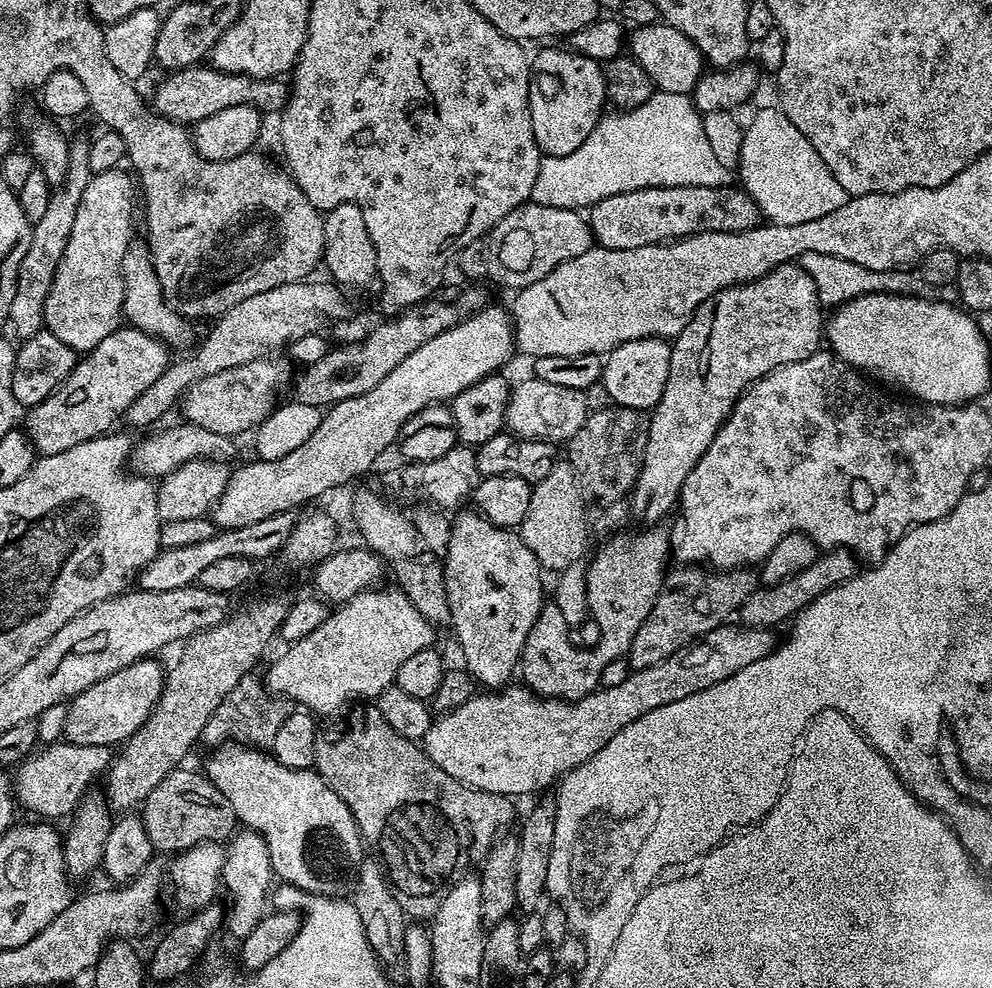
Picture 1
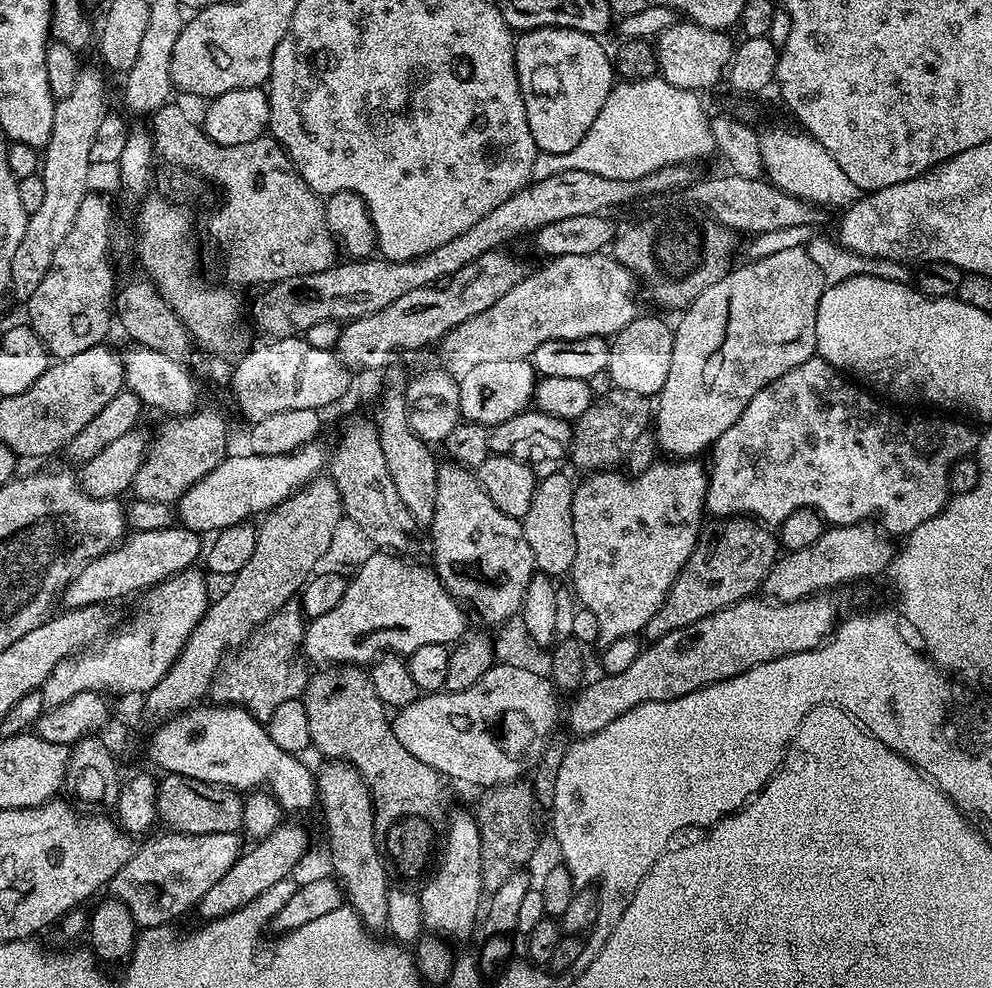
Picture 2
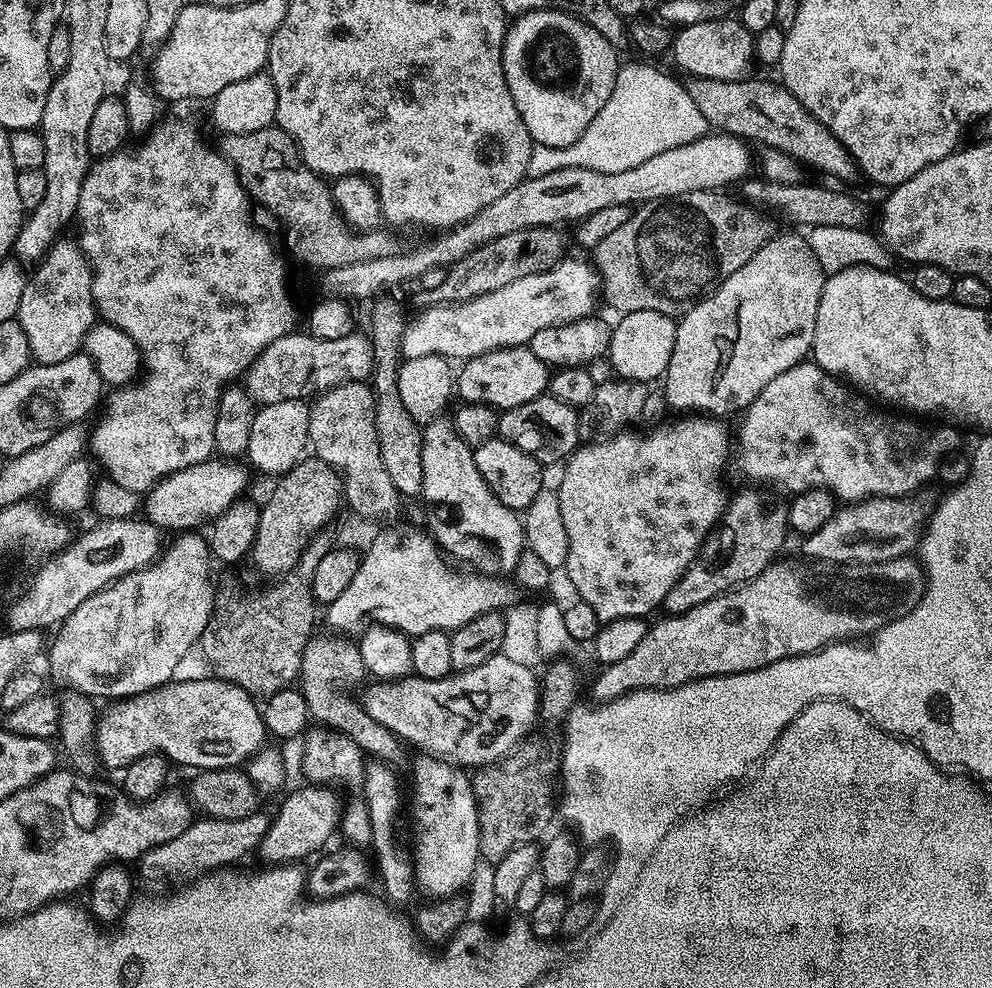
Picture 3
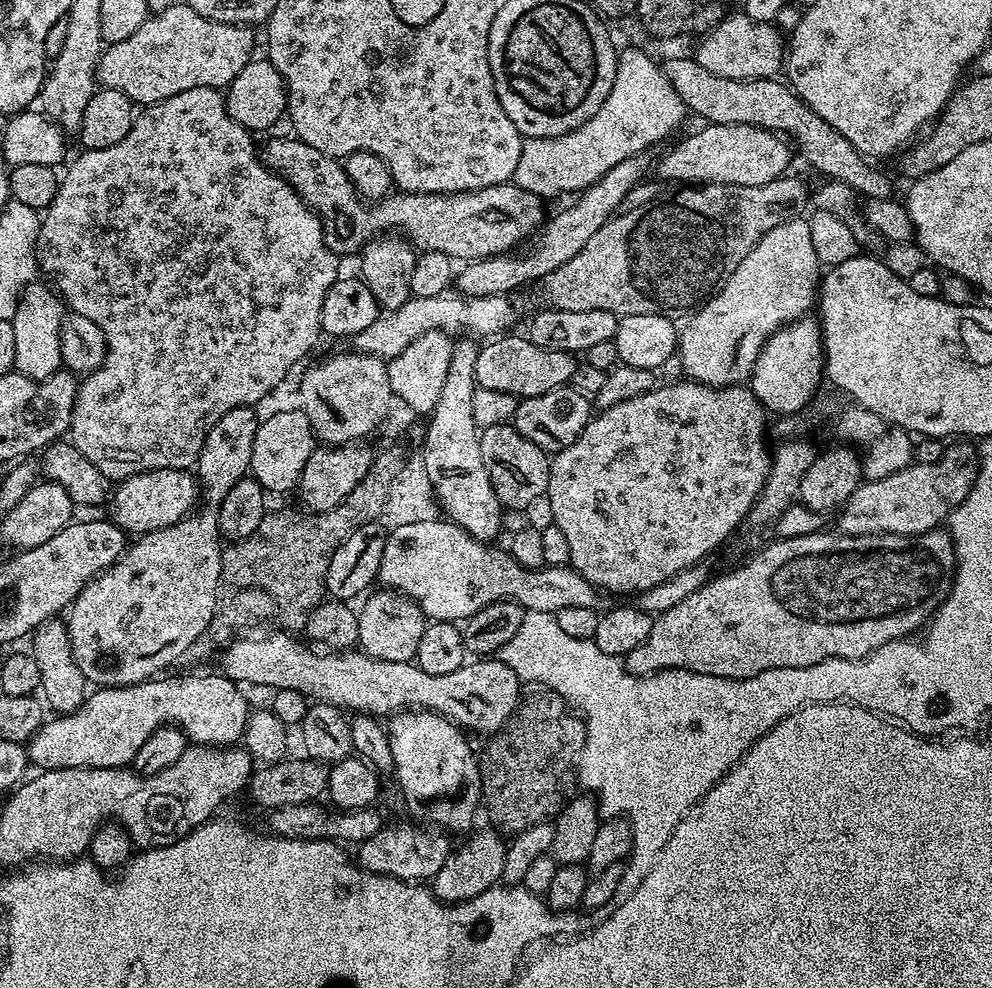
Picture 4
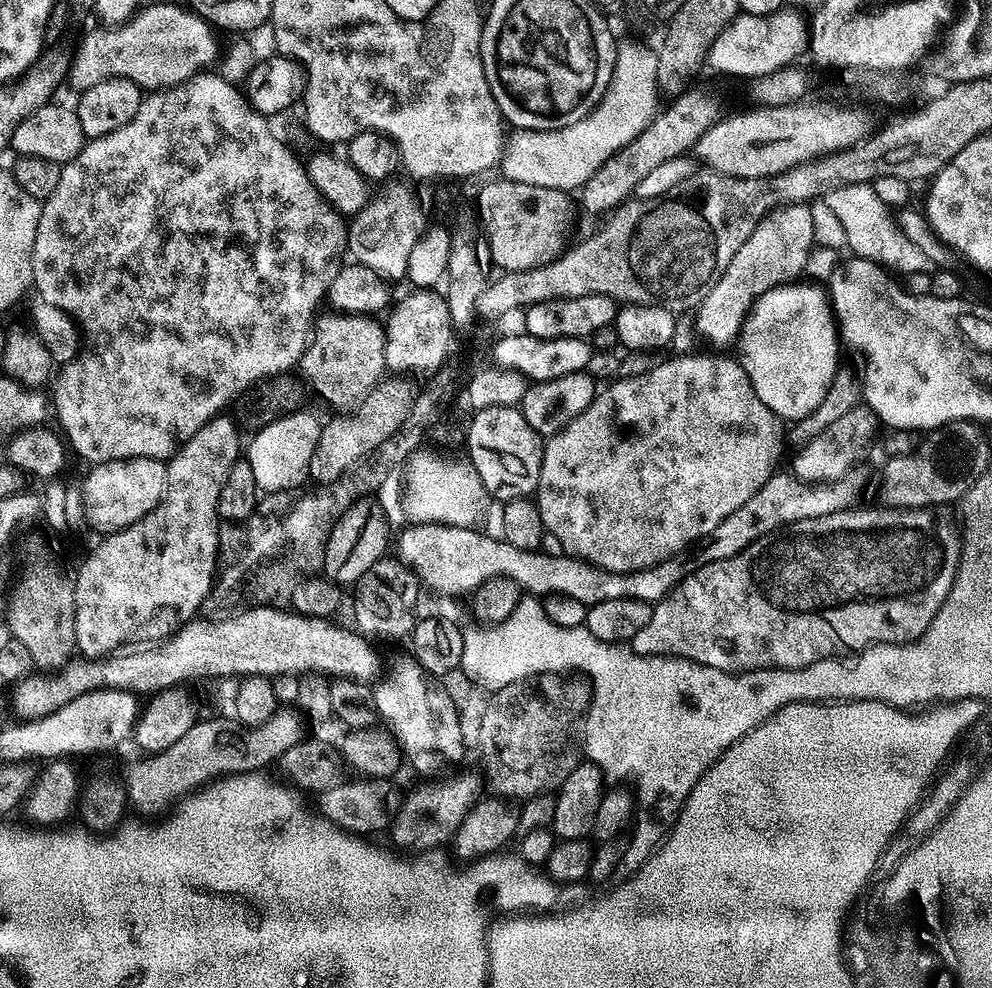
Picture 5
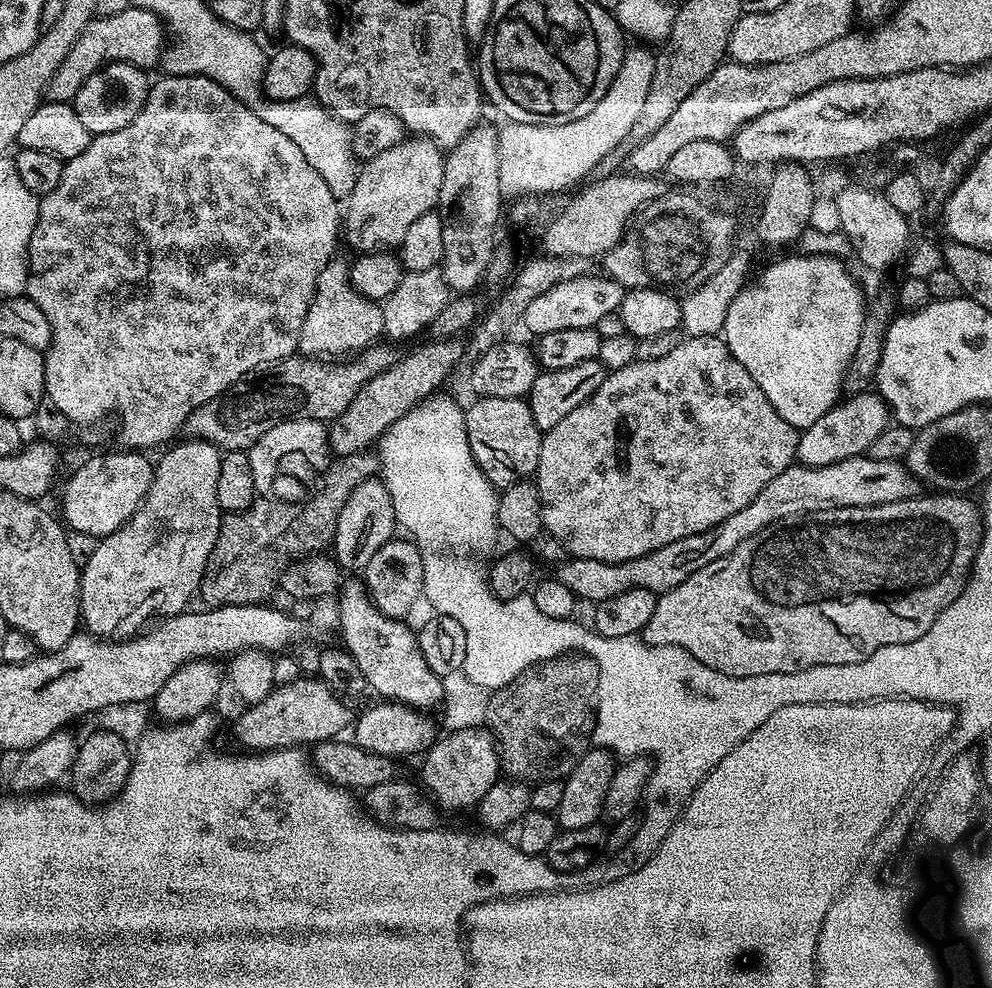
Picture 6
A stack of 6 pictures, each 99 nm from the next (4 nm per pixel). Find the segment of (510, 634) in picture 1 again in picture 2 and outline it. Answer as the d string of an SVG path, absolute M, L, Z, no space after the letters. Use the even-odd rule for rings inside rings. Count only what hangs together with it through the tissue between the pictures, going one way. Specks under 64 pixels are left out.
M441 467L436 475L437 493L434 495L434 516L430 525L432 556L436 559L434 571L444 583L444 588L461 605L469 609L472 607L488 624L503 625L521 611L526 588L537 571L535 558L526 542L521 521L517 517L502 514L502 510L490 502L490 494L482 490L479 480L469 469L448 467L452 468Z

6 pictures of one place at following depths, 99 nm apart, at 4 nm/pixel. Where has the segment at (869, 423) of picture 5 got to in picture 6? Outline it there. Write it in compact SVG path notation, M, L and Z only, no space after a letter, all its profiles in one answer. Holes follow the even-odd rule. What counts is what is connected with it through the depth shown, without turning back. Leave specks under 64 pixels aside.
M857 392L841 399L830 411L822 414L822 418L814 422L814 426L800 432L796 460L806 466L830 466L846 458L865 455L874 438L878 438L878 434L889 427L890 409L879 392Z

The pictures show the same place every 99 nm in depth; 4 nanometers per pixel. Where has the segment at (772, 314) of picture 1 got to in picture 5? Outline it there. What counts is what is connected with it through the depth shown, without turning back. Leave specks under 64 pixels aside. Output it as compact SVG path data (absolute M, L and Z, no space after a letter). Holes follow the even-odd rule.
M781 204L773 208L754 226L754 234L742 242L742 250L734 254L730 266L726 266L726 274L710 290L710 294L700 303L695 315L695 329L712 344L728 344L737 339L740 327L744 324L744 317L752 310L757 298L766 294L771 288L779 288L781 284L795 281L809 264L809 253L814 247L814 231L811 210L808 204Z

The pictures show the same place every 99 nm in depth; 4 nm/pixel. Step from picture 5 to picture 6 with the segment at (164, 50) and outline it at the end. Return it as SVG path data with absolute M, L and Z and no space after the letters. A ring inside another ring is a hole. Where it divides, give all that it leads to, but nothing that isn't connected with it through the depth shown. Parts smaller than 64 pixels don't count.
M130 6L122 10L122 14L113 16L96 16L88 23L86 30L70 46L70 54L58 66L54 78L48 80L46 96L52 102L71 102L82 90L82 82L90 78L105 64L110 64L114 60L127 60L129 64L138 66L145 70L152 70L157 67L158 61L162 56L162 22L157 19L156 15L145 8Z

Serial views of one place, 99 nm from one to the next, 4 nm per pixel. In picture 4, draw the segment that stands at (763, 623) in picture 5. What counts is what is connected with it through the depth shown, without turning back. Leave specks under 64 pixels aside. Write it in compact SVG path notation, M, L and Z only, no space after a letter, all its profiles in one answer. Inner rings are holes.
M821 530L802 534L794 538L776 538L773 544L765 546L761 552L756 552L745 564L729 570L725 576L713 575L690 598L682 598L678 606L670 606L670 610L659 613L653 619L652 629L646 642L630 650L628 656L623 657L622 663L628 672L636 676L649 676L652 672L661 672L667 668L681 668L698 674L714 674L725 676L731 680L741 680L762 674L762 670L775 668L797 668L798 666L814 666L837 660L863 660L871 656L876 649L889 644L891 640L903 640L916 634L931 621L941 602L948 597L952 588L952 581L956 574L956 551L952 545L952 538L944 530L923 532L917 536L897 536L895 534L849 534L839 530Z

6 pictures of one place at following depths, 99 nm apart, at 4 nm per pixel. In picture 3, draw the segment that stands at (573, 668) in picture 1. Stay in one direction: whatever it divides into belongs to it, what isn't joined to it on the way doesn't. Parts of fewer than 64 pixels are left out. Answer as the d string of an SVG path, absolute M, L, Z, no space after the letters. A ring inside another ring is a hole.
M688 414L685 420L672 420L669 424L656 424L649 432L632 432L636 430L625 430L623 432L617 432L615 436L611 438L600 438L595 442L584 442L577 447L576 451L571 456L567 457L566 463L568 464L564 468L564 473L560 476L560 488L555 489L557 500L561 506L561 516L563 525L566 526L566 535L569 539L569 553L566 555L565 564L562 567L563 571L568 572L568 580L572 583L572 588L577 592L578 600L582 603L586 603L597 614L597 618L601 622L607 622L610 620L617 620L618 618L648 618L651 617L651 612L655 608L659 609L664 603L666 594L670 594L670 586L674 586L674 582L678 582L678 578L682 578L682 574L696 561L696 556L700 553L700 547L703 546L704 541L707 540L708 535L712 533L712 529L720 523L721 516L724 515L724 509L728 506L730 499L729 493L724 493L724 467L728 464L728 455L733 455L734 452L734 440L728 437L728 428L724 425L725 421L720 418L713 418L707 414Z

